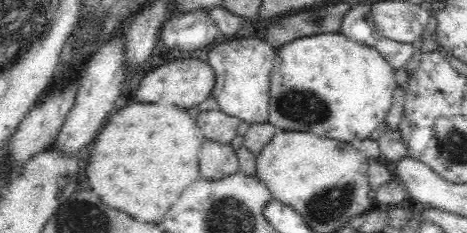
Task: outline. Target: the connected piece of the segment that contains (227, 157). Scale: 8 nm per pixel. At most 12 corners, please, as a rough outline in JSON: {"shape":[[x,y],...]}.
{"shape":[[202,140],[199,173],[220,180],[238,172],[230,144]]}

